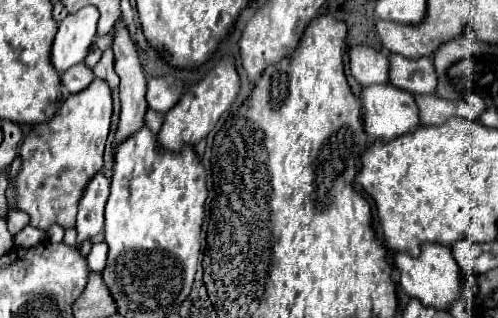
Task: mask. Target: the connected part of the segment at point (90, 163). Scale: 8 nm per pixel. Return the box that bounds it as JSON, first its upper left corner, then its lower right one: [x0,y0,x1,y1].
[16,80,112,230]

